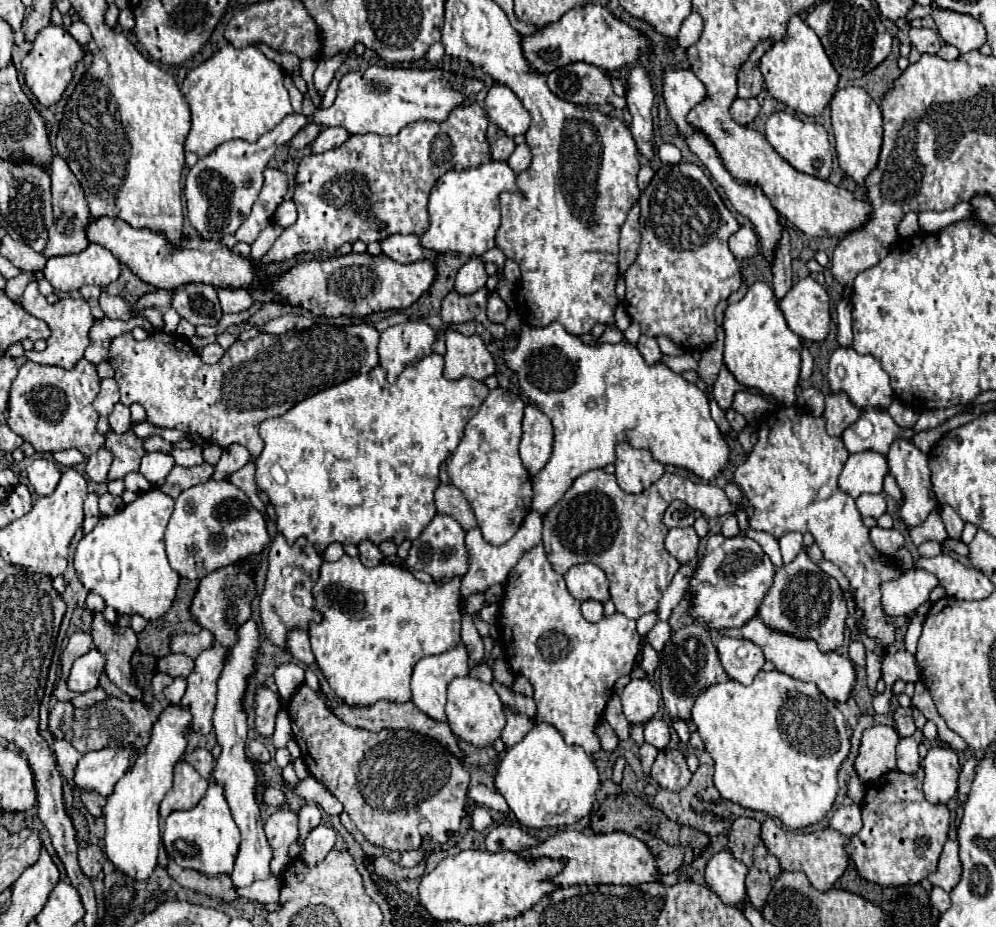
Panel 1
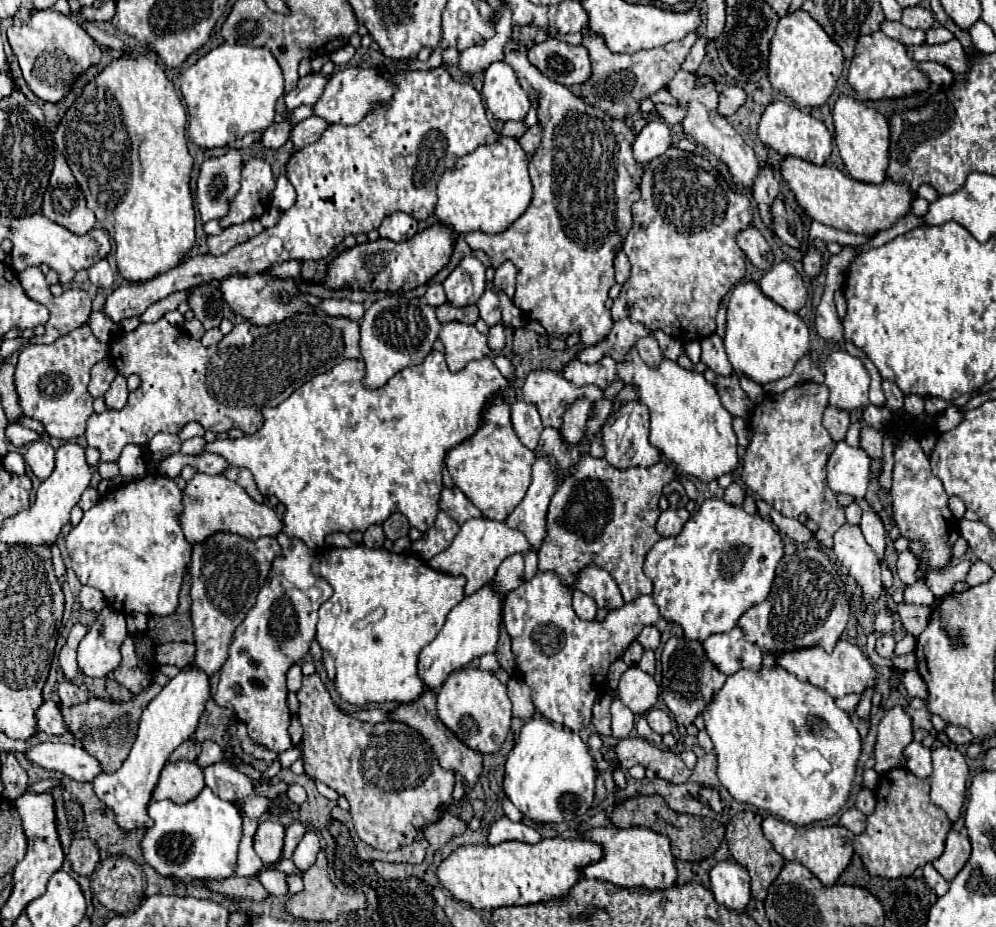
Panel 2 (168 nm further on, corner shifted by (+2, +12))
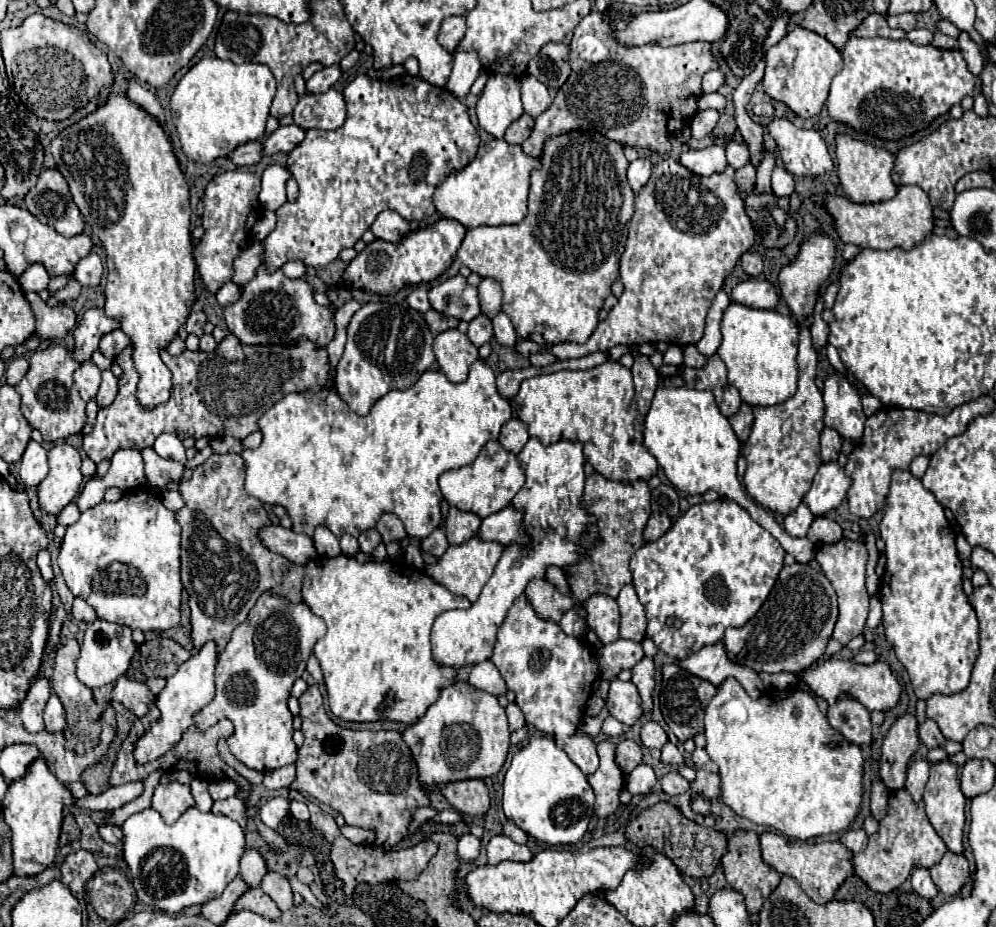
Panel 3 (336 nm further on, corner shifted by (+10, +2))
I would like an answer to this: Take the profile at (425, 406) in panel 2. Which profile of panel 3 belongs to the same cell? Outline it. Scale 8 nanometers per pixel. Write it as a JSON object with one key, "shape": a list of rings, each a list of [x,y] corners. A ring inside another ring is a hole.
{"shape":[[[481,358],[471,364],[469,378],[461,384],[449,382],[441,372],[427,370],[411,388],[387,392],[373,404],[369,416],[357,416],[349,410],[331,384],[317,394],[287,394],[261,416],[261,446],[241,452],[247,466],[245,490],[263,504],[287,508],[293,530],[307,536],[313,536],[319,524],[327,526],[337,538],[343,534],[359,536],[363,530],[375,528],[381,514],[391,512],[405,524],[409,538],[423,540],[441,522],[439,476],[471,464],[489,440],[499,438],[499,430],[509,418],[509,400],[497,392],[495,374]]]}

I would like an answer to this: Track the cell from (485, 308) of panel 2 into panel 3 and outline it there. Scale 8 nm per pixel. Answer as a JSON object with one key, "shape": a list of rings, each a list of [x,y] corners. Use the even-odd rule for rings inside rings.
{"shape":[[[477,316],[475,320],[471,320],[469,322],[469,330],[467,330],[467,336],[469,336],[469,340],[479,348],[479,346],[483,346],[483,344],[487,344],[489,340],[491,340],[491,336],[493,336],[493,324],[491,324],[491,320],[487,318],[487,316]]]}

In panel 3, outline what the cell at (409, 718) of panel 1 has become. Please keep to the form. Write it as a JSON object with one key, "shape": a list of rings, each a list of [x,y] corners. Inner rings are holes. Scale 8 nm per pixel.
{"shape":[[[463,780],[441,788],[447,802],[459,812],[473,818],[483,818],[489,810],[489,792],[483,780]]]}

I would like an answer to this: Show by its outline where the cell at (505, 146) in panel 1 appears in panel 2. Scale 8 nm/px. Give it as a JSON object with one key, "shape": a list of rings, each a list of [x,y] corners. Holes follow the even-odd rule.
{"shape":[[[505,122],[503,130],[501,130],[501,136],[509,136],[509,138],[521,138],[523,132],[525,132],[525,124],[523,122]]]}

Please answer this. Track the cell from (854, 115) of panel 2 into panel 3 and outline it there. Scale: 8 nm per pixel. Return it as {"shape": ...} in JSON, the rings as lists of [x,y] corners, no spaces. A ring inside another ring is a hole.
{"shape":[[[847,134],[837,136],[837,172],[843,186],[845,196],[855,204],[871,204],[871,202],[883,202],[897,194],[897,184],[893,184],[891,172],[893,172],[893,156],[887,150],[881,150],[873,144],[865,144],[859,140],[853,140]]]}

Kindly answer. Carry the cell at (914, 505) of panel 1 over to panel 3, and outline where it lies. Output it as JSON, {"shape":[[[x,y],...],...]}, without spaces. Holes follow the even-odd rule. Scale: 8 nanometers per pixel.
{"shape":[[[895,470],[889,496],[879,524],[885,540],[887,566],[879,580],[879,598],[883,606],[885,638],[893,646],[899,662],[909,672],[915,696],[927,700],[933,694],[957,694],[969,686],[973,664],[979,656],[979,620],[967,594],[963,592],[963,564],[955,548],[955,532],[943,514],[943,506],[923,488],[911,472]]]}

